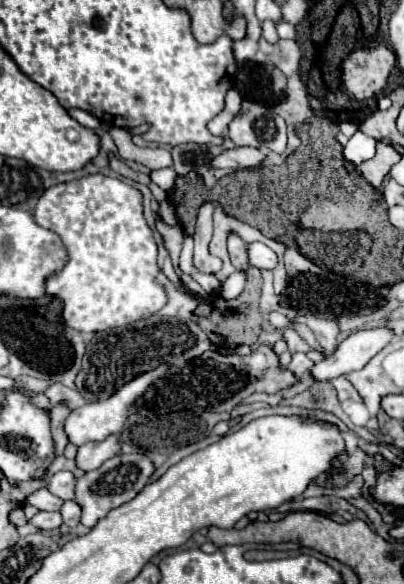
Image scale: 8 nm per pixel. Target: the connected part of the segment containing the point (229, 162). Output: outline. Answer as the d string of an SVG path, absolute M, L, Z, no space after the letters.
M237 146L233 150L223 150L217 158L211 160L213 168L255 168L263 162L263 154L257 148L245 148Z

